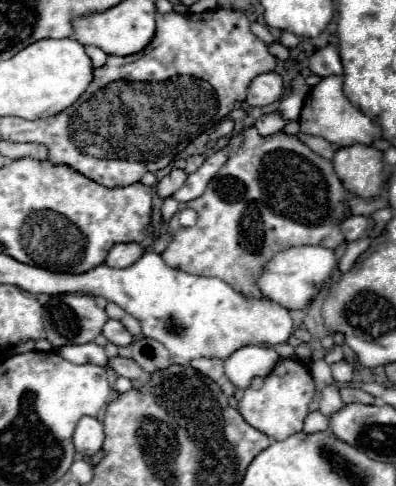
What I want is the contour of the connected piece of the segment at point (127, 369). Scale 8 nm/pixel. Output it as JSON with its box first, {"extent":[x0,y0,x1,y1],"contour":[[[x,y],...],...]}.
{"extent":[109,357,147,381],"contour":[[[115,357],[109,361],[111,367],[117,371],[117,375],[123,375],[127,379],[141,379],[145,381],[147,375],[143,373],[143,369],[139,369],[139,365],[135,365],[135,361],[125,359],[125,357]]]}

